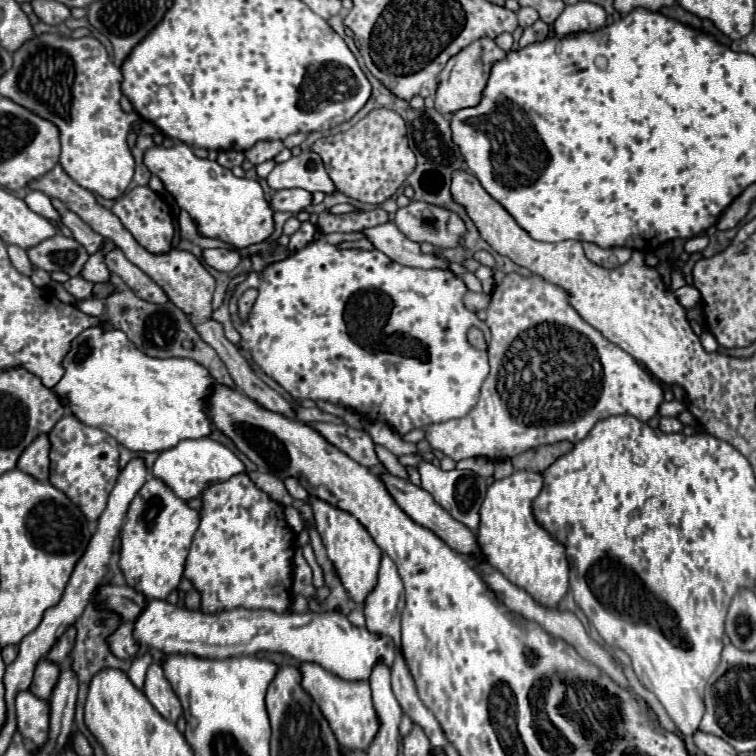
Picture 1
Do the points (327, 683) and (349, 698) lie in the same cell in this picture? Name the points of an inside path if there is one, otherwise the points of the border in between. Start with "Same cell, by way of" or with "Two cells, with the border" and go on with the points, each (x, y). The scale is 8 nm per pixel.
Same cell, by way of (340, 702)

